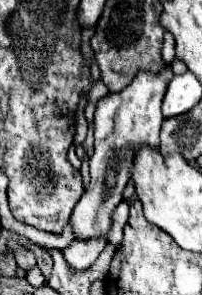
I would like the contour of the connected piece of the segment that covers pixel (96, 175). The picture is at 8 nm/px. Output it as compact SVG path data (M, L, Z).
M165 67L161 73L139 71L135 75L135 81L131 81L131 85L127 85L123 91L109 93L107 97L99 99L95 111L95 153L89 159L91 183L71 215L75 239L109 233L111 213L121 203L121 193L129 183L129 171L133 165L135 151L143 143L159 147L159 129L163 123L161 101L171 79L171 67Z

